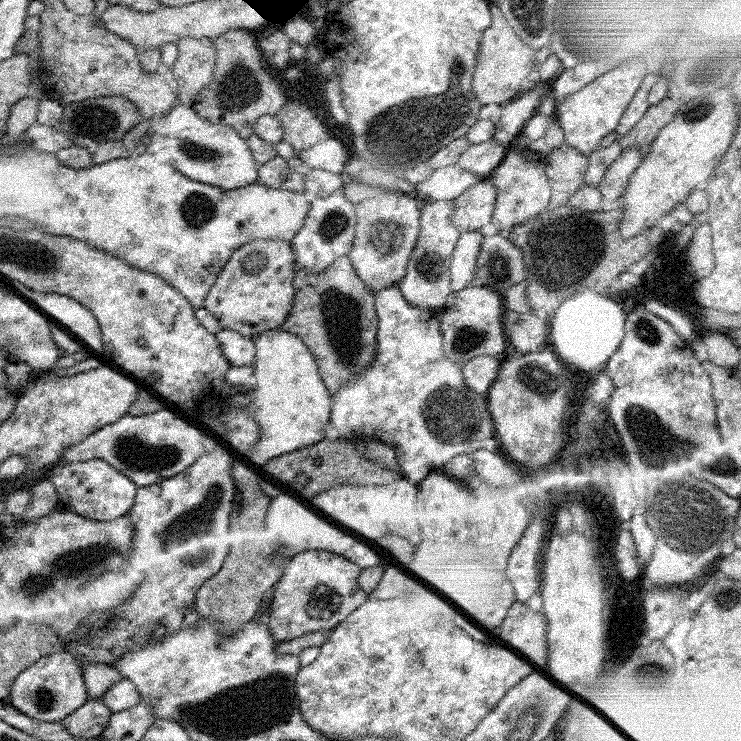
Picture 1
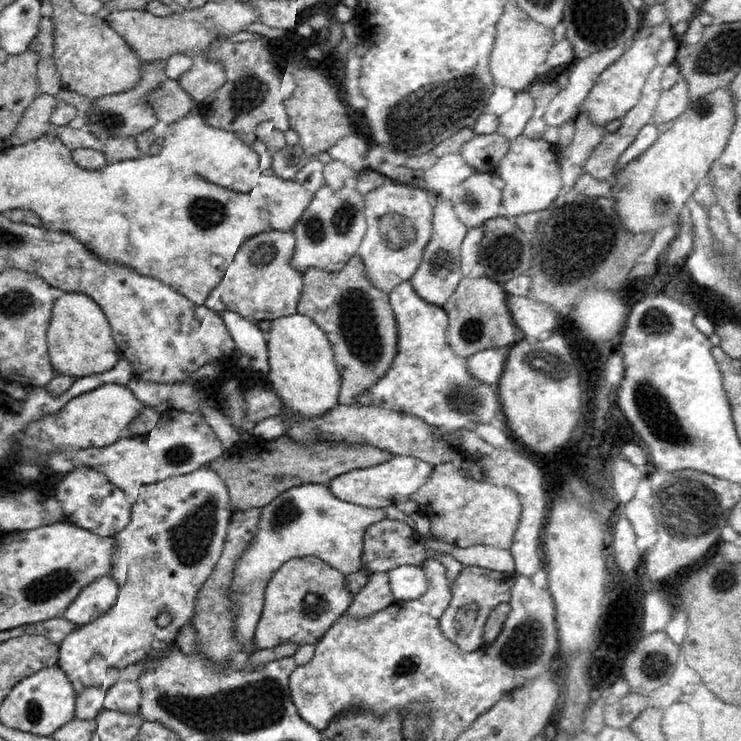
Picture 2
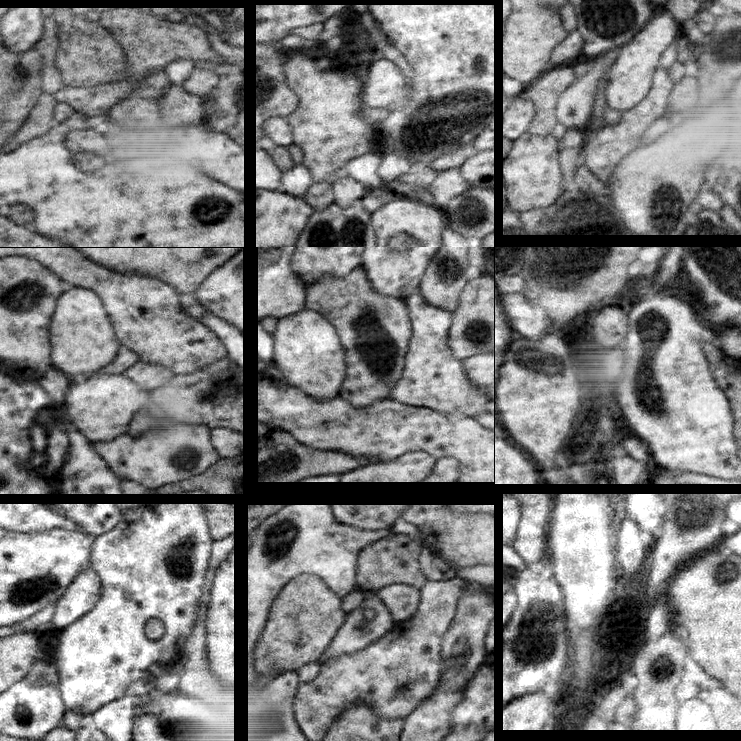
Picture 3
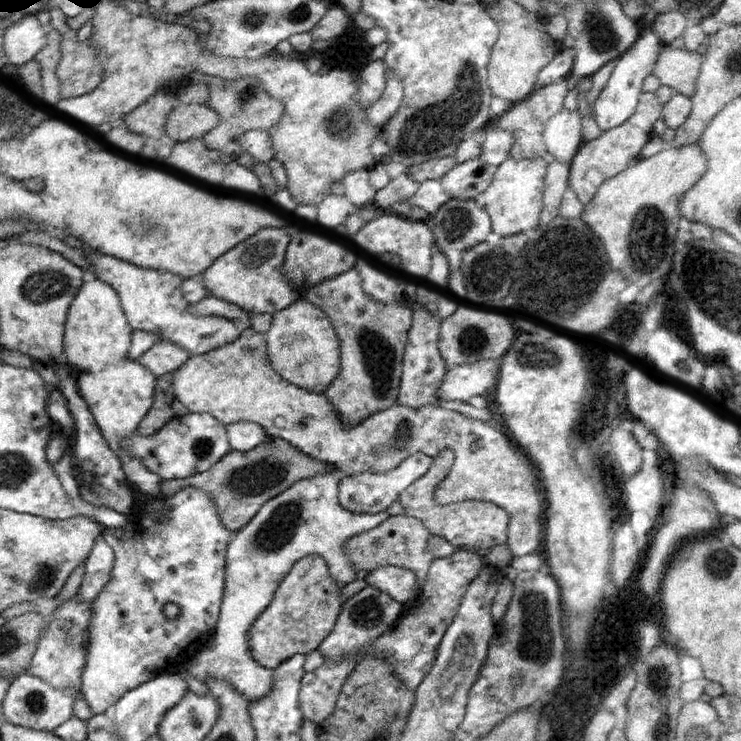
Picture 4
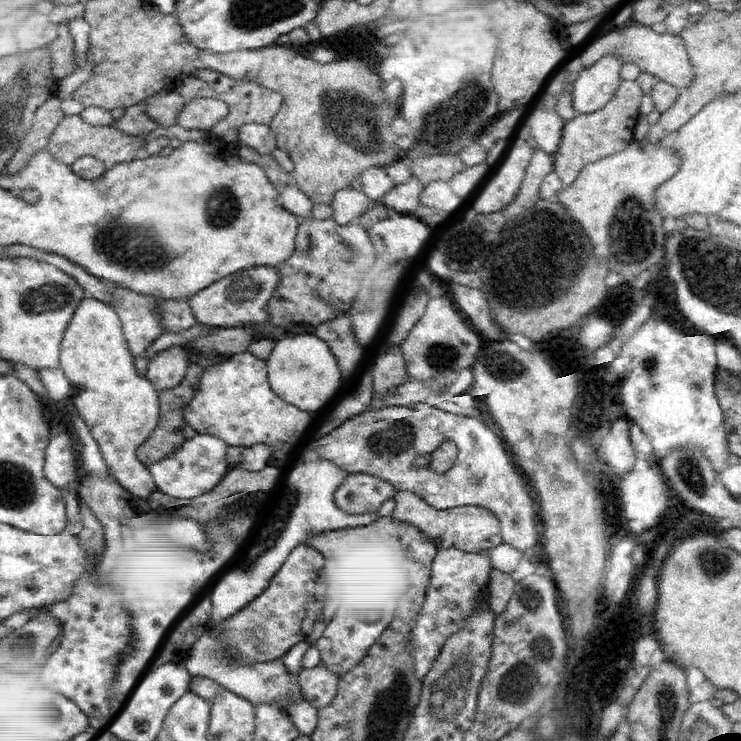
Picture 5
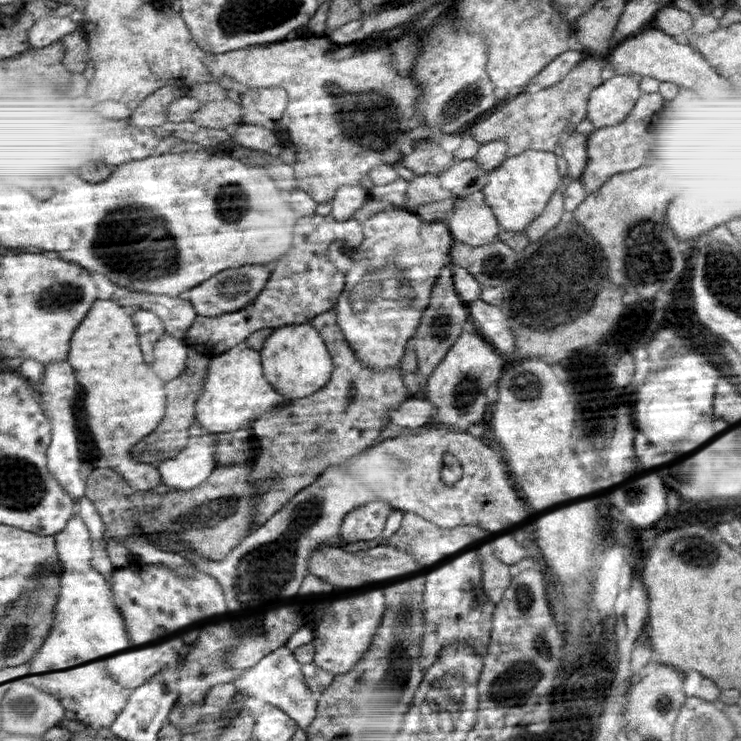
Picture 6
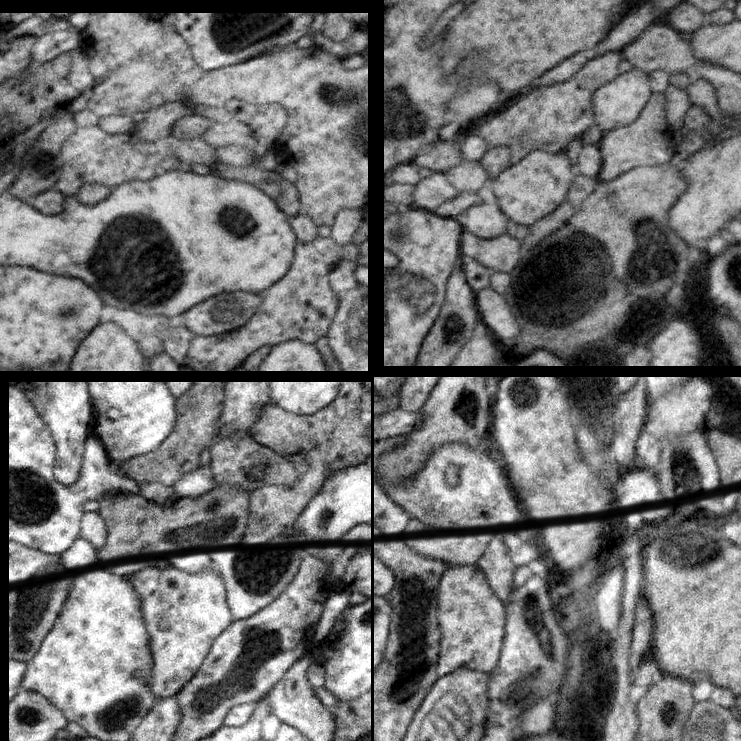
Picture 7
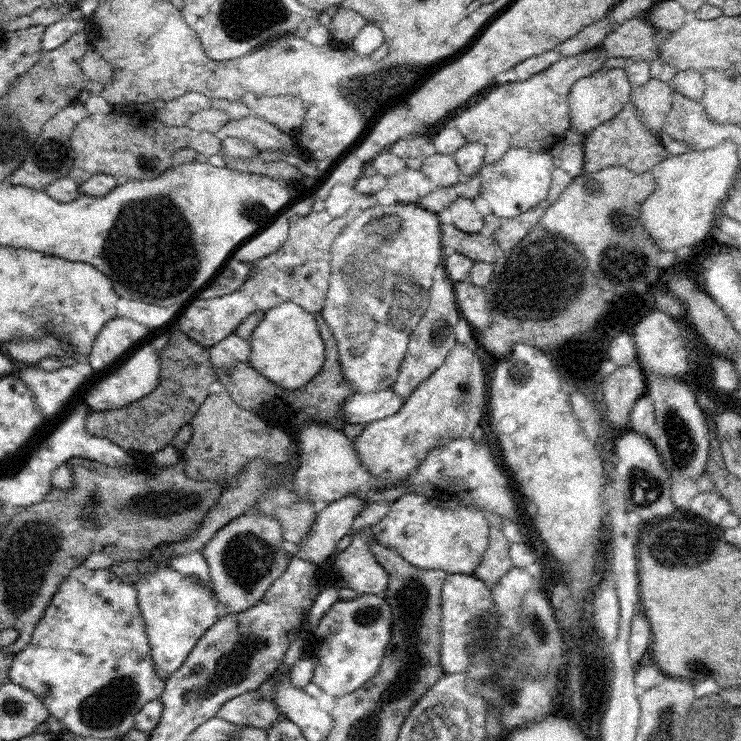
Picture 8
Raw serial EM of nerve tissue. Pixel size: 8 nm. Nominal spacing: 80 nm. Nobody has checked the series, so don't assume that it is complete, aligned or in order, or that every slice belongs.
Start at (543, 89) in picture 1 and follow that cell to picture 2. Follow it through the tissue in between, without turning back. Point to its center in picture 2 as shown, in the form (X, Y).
(512, 124)

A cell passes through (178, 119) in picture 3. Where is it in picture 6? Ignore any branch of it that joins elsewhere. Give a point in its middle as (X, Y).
(225, 116)

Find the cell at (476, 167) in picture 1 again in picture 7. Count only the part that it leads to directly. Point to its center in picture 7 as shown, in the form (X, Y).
(468, 177)

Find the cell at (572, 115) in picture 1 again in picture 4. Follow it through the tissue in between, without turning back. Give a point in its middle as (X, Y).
(618, 102)

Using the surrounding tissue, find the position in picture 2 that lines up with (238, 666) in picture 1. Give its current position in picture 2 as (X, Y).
(229, 665)

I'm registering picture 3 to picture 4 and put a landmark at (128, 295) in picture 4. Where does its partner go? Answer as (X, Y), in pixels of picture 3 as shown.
(118, 307)

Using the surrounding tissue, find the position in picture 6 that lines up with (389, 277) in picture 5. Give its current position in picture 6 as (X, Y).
(379, 265)

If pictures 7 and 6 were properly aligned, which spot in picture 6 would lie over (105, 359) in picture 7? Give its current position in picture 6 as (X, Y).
(108, 341)

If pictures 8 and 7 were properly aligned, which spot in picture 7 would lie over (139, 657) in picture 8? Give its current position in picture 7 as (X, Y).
(151, 663)

